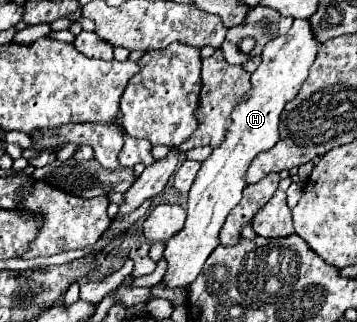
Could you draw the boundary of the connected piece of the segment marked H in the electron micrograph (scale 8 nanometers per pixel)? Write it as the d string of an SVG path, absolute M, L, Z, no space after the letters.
M295 20L287 34L271 40L263 54L259 68L251 74L251 90L239 100L239 106L231 112L231 126L225 140L213 148L211 156L201 162L201 168L193 180L187 200L187 220L185 226L167 240L163 258L167 260L167 272L163 284L167 288L187 288L201 272L209 254L219 246L219 230L225 224L227 214L241 200L245 188L245 172L259 152L269 150L279 140L279 116L289 100L297 96L301 84L305 82L311 64L319 52L319 42L313 38L307 20Z

